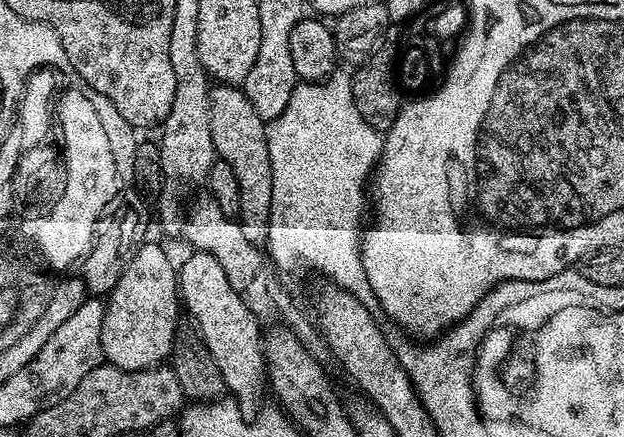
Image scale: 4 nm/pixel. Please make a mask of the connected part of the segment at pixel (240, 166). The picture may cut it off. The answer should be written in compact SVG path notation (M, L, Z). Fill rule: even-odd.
M218 83L210 88L210 128L212 145L217 158L228 161L240 189L240 209L236 216L244 229L244 237L256 245L267 242L268 225L272 213L272 161L268 157L266 140L267 120L252 109L241 86Z

